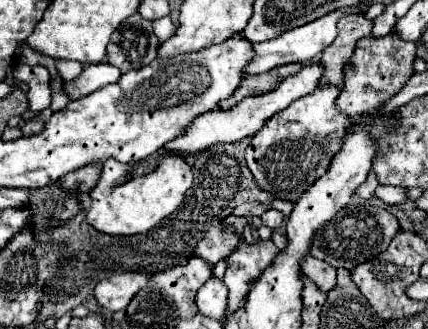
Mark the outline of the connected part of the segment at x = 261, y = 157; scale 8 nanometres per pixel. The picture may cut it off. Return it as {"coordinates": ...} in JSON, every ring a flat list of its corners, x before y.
{"coordinates":[[321,87,311,95,297,99,287,109,273,115,257,133,245,151,247,167,251,169,257,185,283,201,297,201,299,195,325,171,331,157,339,151,343,135,351,129,353,121,339,115,335,109,337,87]]}

